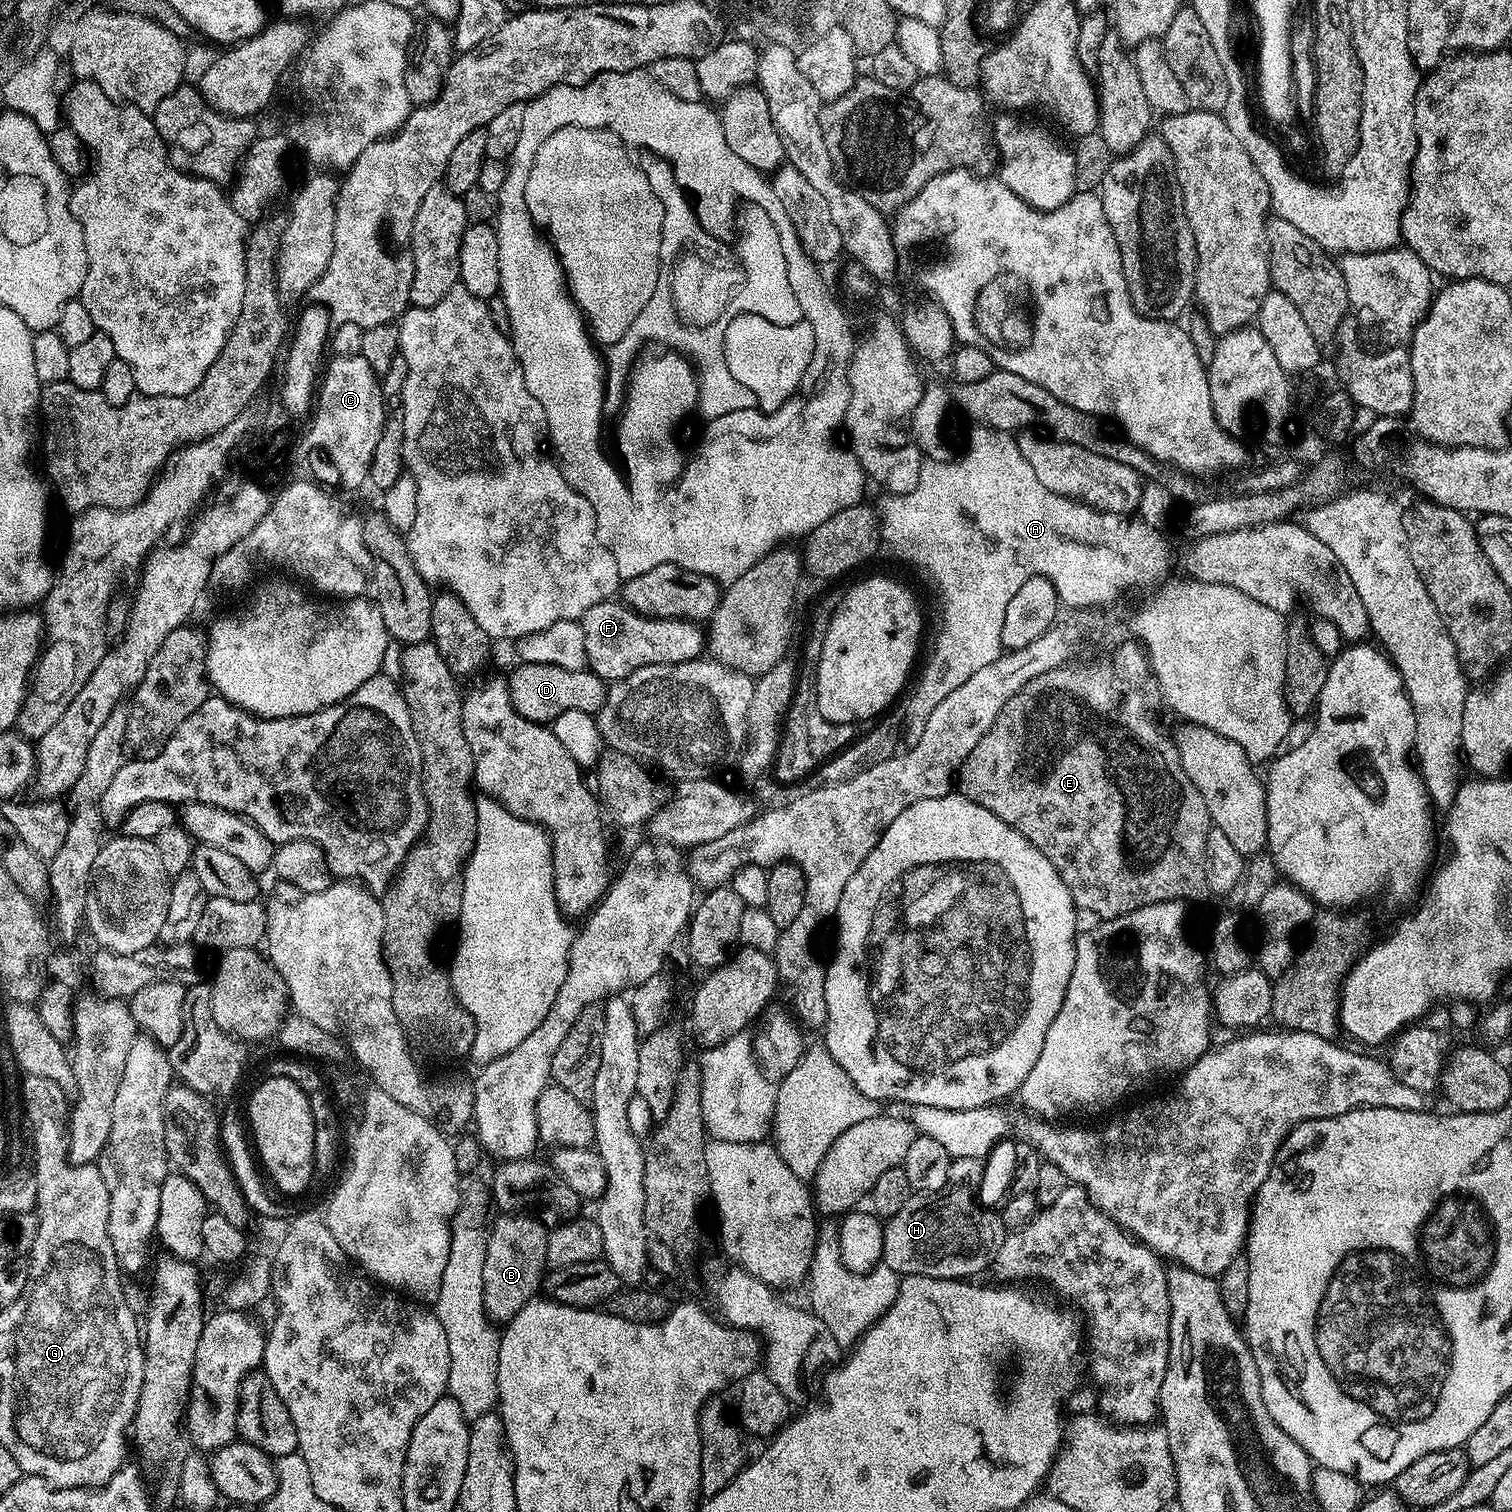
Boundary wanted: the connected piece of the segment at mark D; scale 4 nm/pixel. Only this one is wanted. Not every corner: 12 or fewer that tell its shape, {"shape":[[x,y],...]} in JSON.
{"shape":[[519,663],[511,704],[547,725],[564,710],[596,715],[608,684],[596,672]]}

